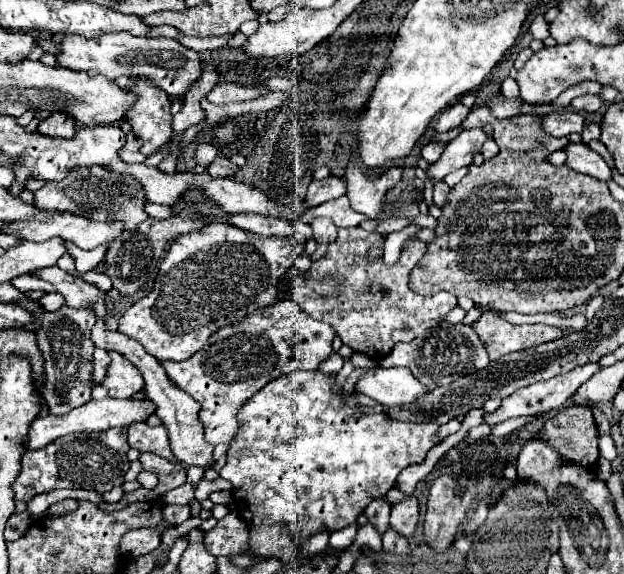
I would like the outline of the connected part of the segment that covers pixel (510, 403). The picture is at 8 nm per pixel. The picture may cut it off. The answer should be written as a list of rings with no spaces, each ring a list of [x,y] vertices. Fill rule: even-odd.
[[[588,363],[588,365],[576,367],[574,371],[568,371],[566,375],[558,375],[558,377],[548,379],[548,381],[542,381],[542,383],[532,383],[530,387],[524,387],[522,391],[514,391],[514,395],[508,395],[506,399],[502,399],[502,405],[500,405],[494,413],[484,415],[484,423],[486,423],[486,425],[496,425],[496,423],[500,423],[500,421],[506,421],[506,419],[512,419],[512,417],[558,411],[558,409],[566,403],[566,399],[568,399],[570,395],[574,395],[576,389],[578,389],[582,383],[586,383],[598,369],[600,369],[598,363]]]

